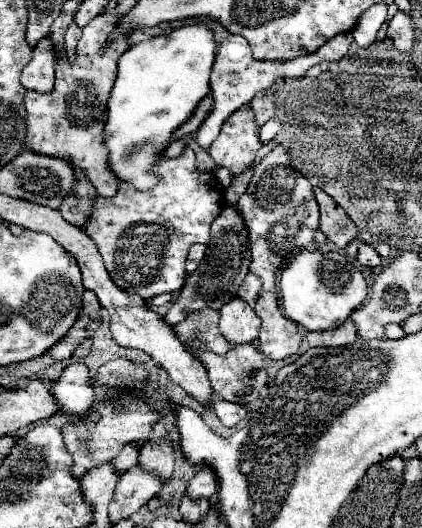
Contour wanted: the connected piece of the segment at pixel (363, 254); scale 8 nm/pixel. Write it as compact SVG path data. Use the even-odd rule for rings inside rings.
M361 242L359 252L357 252L357 260L359 260L363 266L371 266L371 268L375 268L375 266L381 264L381 256L379 256L377 250L375 250L371 244L367 244L367 242Z

